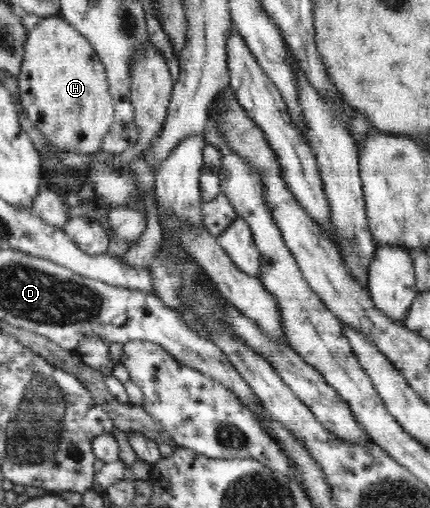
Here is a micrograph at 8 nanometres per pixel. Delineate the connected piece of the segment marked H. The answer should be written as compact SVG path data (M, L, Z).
M49 16L40 18L37 25L28 32L27 43L24 44L24 60L20 66L20 74L18 76L18 87L20 92L20 103L25 109L25 113L33 126L39 129L39 133L47 139L52 146L59 148L65 152L83 152L89 154L89 152L97 152L102 150L102 141L104 137L109 133L110 127L113 125L114 118L114 101L111 97L109 90L109 83L106 73L105 65L101 62L97 51L93 48L93 45L82 35L72 24L69 24L62 16Z

